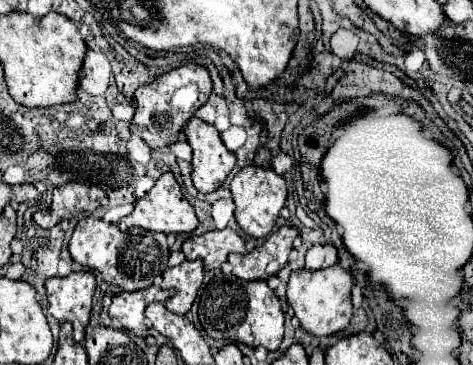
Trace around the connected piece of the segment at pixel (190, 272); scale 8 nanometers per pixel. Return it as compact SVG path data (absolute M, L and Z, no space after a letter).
M185 260L179 266L167 268L163 274L161 288L175 288L177 292L165 302L165 308L175 314L187 314L191 310L193 300L197 298L197 290L203 282L203 264L201 260L189 262Z

